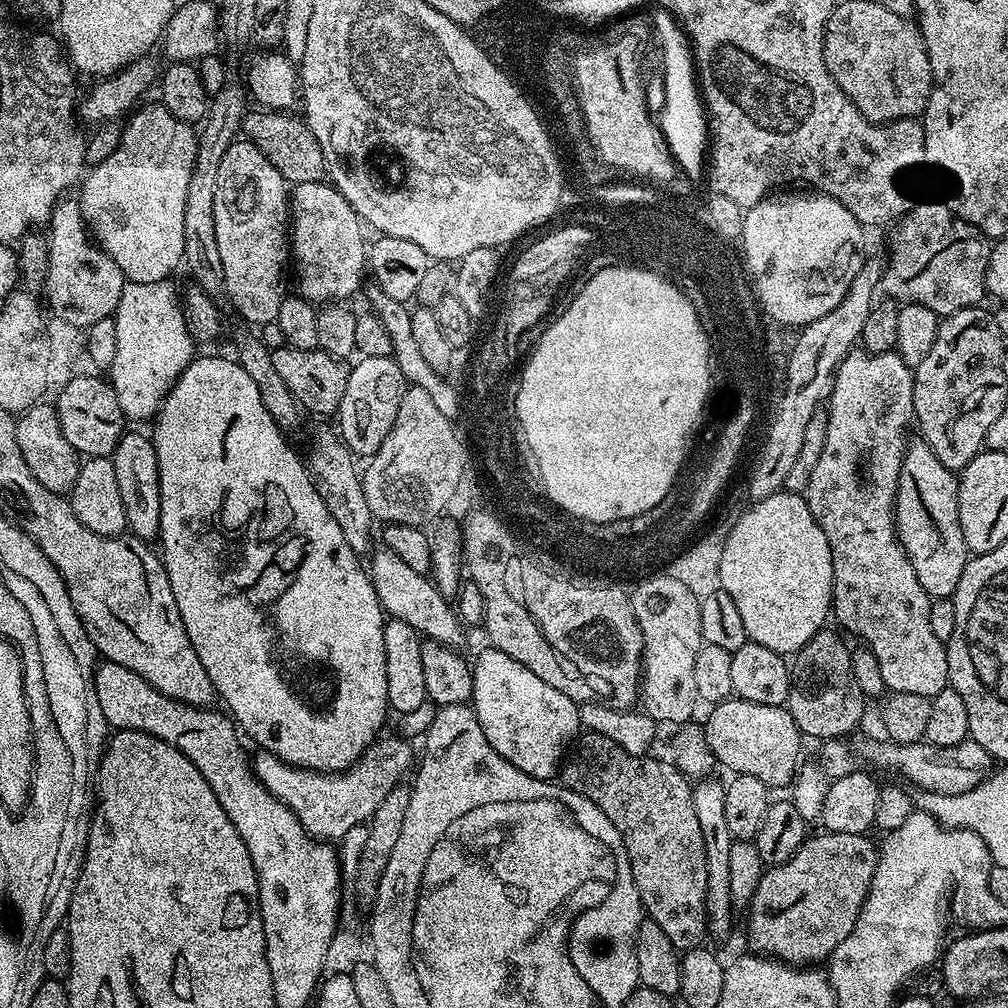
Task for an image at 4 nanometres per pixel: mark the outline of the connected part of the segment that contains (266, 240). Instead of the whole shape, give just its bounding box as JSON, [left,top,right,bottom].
[214,138,290,326]

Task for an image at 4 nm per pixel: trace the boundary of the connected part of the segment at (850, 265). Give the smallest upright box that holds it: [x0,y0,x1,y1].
[747,190,866,330]

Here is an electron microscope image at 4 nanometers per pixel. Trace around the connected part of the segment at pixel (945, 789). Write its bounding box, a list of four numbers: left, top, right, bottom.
[854,736,994,794]

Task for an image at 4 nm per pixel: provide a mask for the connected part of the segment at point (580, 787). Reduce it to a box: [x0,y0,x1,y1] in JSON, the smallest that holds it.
[558,731,709,950]

